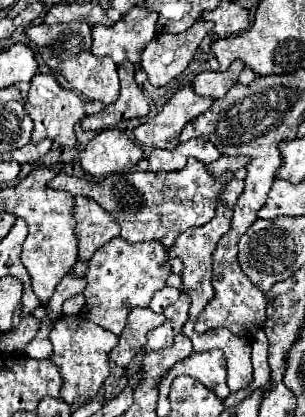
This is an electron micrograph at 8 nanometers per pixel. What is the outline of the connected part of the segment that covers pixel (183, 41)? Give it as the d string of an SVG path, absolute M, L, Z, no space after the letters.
M196 20L192 28L180 34L158 34L142 52L142 70L148 74L148 80L152 86L166 86L172 78L176 78L192 60L196 48L200 46L202 38L212 32L212 24L204 20Z

